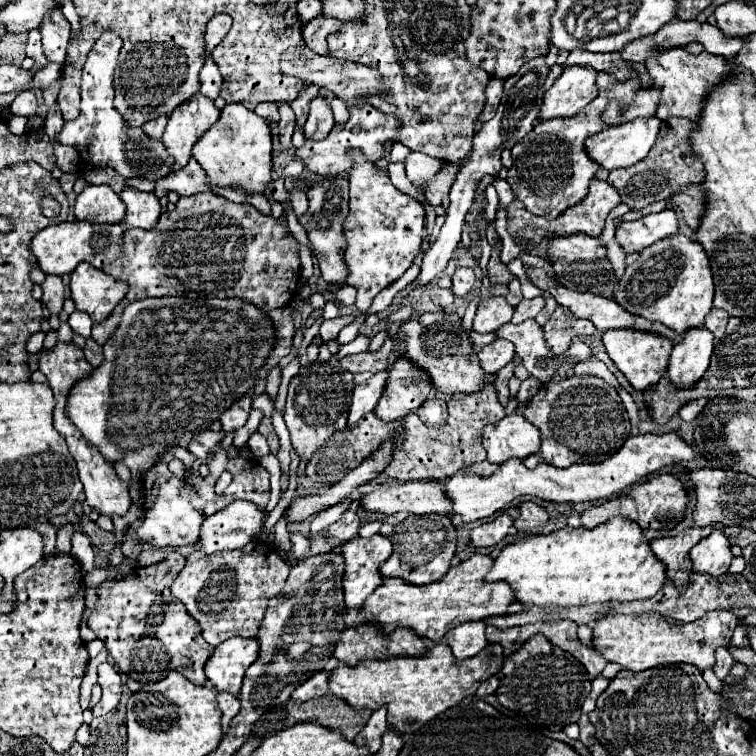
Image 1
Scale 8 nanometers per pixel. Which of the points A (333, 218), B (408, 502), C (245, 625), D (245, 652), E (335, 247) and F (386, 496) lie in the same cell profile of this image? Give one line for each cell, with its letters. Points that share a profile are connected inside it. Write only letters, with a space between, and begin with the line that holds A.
A E
B F
C
D

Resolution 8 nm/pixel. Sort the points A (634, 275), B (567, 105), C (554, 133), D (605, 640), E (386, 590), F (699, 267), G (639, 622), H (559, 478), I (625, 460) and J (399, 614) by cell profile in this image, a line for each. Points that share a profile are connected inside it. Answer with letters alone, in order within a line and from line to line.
A F
B
C
D G
E J
H I

